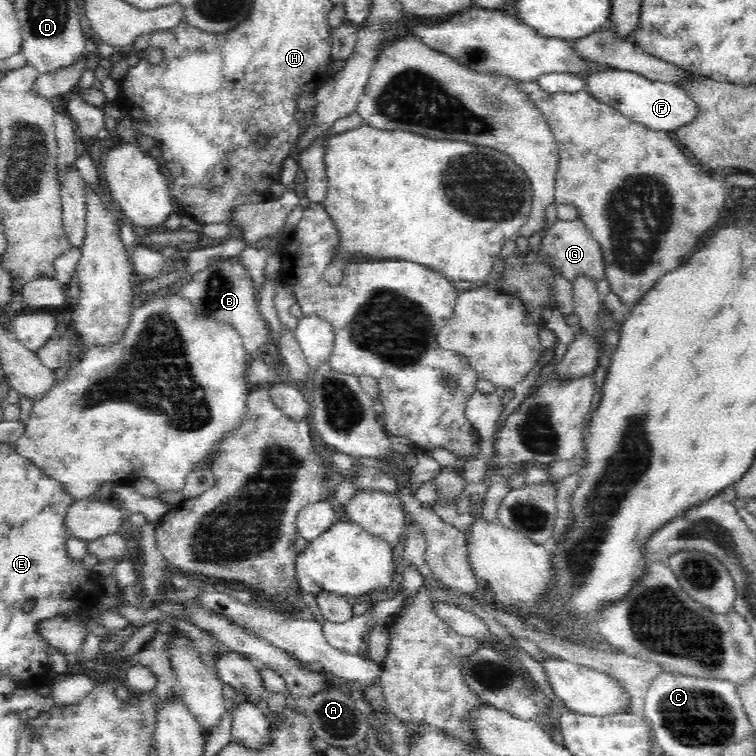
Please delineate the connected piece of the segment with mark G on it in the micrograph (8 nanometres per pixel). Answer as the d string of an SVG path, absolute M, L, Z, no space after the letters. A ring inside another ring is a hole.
M580 219L562 220L556 222L544 230L541 239L541 252L557 268L561 275L571 284L579 277L586 276L590 281L598 283L605 278L605 264L602 249L591 237L590 231Z

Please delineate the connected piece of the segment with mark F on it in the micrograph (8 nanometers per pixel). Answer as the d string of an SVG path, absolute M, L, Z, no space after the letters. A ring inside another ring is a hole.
M608 69L586 72L584 90L598 102L618 110L633 122L645 124L652 130L674 132L678 126L696 118L698 110L688 93L676 84L668 84L646 78L644 75L625 70Z

